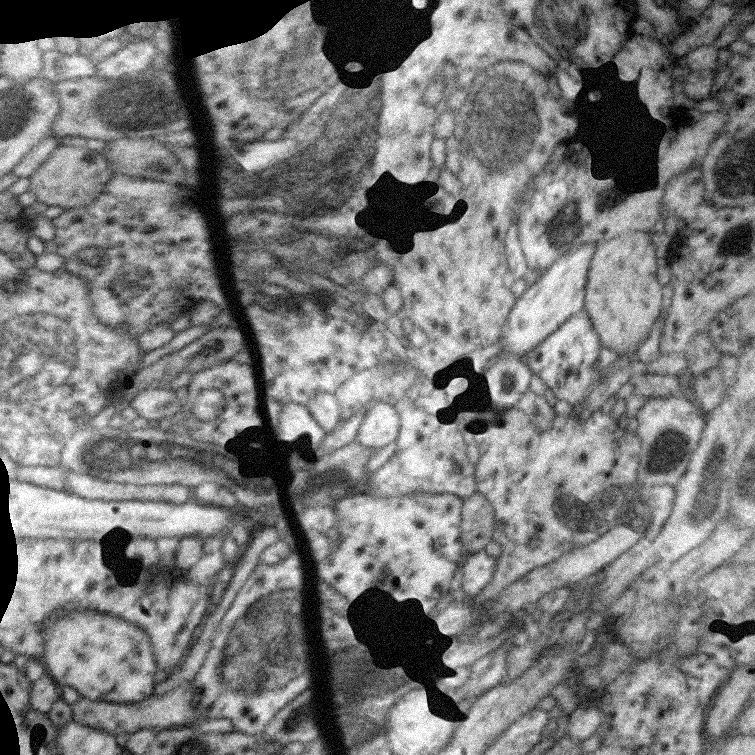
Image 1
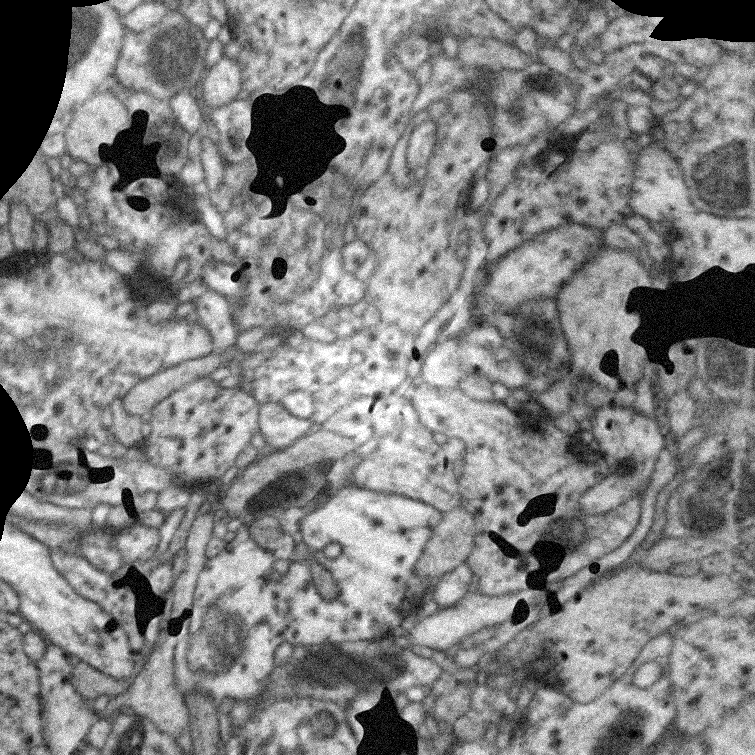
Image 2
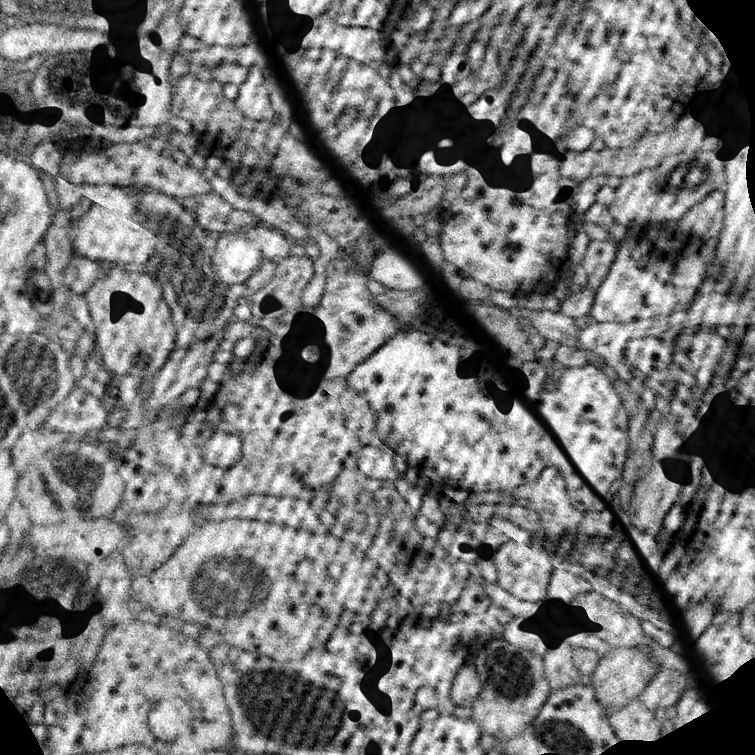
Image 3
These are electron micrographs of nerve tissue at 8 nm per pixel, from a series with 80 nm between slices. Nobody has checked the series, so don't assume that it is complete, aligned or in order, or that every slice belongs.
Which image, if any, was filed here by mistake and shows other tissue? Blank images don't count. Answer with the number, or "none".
none

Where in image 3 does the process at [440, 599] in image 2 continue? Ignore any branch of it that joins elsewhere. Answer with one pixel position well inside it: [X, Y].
[377, 463]

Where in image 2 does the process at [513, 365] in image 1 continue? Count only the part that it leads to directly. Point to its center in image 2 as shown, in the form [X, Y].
[439, 372]

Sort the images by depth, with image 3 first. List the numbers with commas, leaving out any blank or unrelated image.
3, 2, 1

